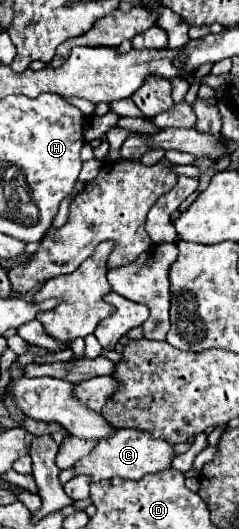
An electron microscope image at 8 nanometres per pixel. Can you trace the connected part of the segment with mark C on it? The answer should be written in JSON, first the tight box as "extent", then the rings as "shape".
{"extent":[74,428,176,482],"shape":[[[126,428],[126,430],[114,432],[114,436],[106,440],[100,440],[98,446],[88,456],[84,456],[80,462],[74,464],[74,470],[76,474],[92,476],[92,482],[100,482],[114,476],[126,478],[126,480],[140,480],[144,474],[156,474],[170,468],[170,462],[174,460],[174,456],[176,456],[174,446],[168,444],[166,440],[152,438],[150,432]]]}

